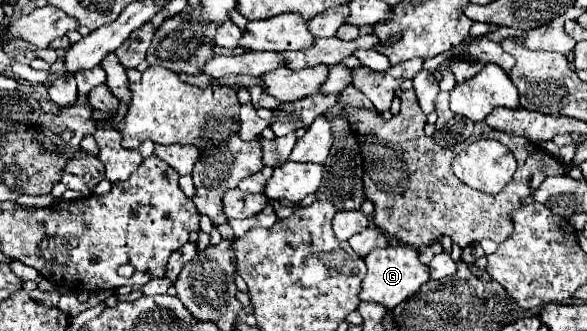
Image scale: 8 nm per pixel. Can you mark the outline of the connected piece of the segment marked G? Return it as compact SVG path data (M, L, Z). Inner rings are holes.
M401 244L377 248L363 260L367 264L367 276L361 282L359 298L365 302L377 302L385 308L395 308L395 304L401 304L407 300L407 296L413 296L429 280L429 266L419 262L419 252L411 246Z

